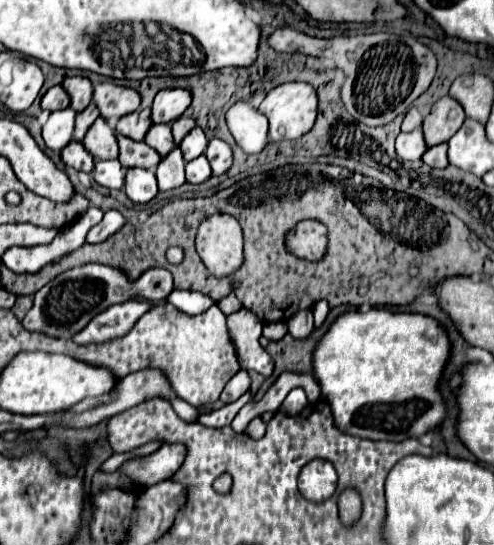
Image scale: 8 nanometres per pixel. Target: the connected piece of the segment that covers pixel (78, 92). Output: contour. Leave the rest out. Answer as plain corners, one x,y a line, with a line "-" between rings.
65,77
65,81
61,83
65,87
65,91
71,97
71,109
75,111
83,111
89,103
91,103
91,95
93,95
93,83
87,77

